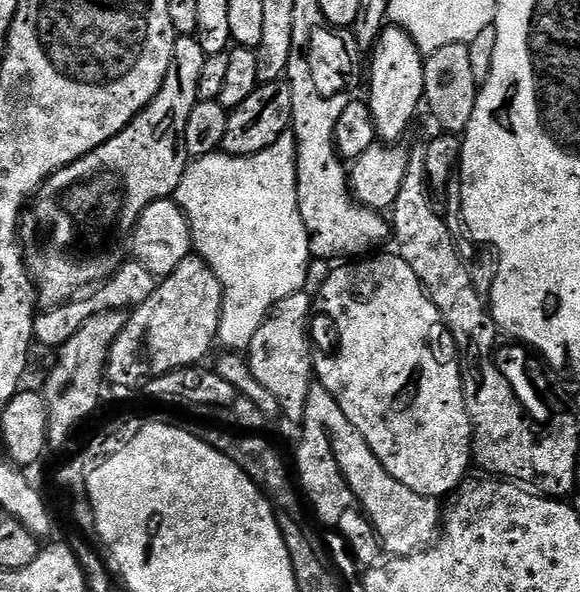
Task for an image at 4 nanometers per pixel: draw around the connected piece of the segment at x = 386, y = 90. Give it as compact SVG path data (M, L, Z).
M391 23L385 24L380 37L370 50L372 74L366 77L366 100L374 115L377 138L384 143L396 143L412 125L416 112L422 109L424 101L425 54L414 43L405 29Z

